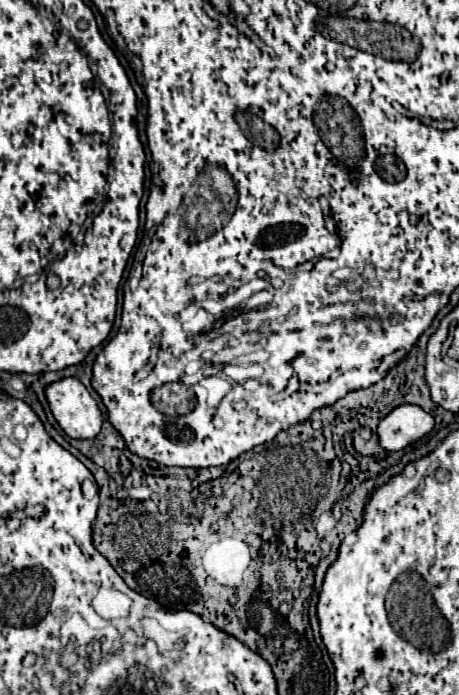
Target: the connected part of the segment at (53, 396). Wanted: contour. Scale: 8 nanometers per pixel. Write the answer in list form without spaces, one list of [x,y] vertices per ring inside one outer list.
[[[74,377],[58,379],[44,389],[58,425],[72,439],[94,439],[102,427],[102,413],[88,389]]]

